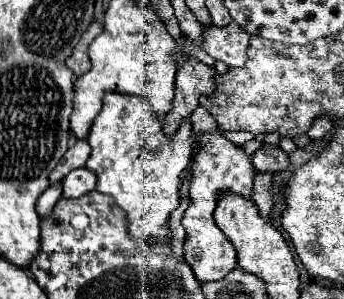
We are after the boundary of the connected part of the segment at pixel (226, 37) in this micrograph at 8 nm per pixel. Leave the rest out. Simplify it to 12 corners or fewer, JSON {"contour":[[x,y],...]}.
{"contour":[[237,23],[203,31],[203,49],[239,67],[251,35]]}

